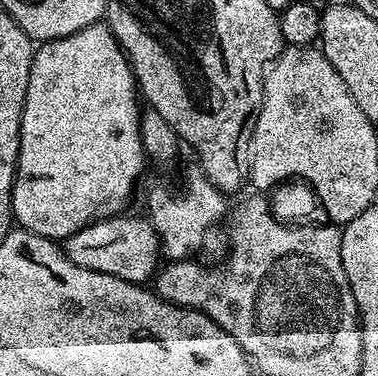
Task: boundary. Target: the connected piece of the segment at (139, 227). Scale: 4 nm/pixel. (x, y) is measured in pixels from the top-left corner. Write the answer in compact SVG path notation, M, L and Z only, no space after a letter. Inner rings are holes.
M127 217L106 218L81 228L81 232L73 232L73 236L65 239L69 260L73 260L73 264L81 268L117 276L121 280L129 280L136 284L150 283L161 266L159 233L144 217L143 219Z

